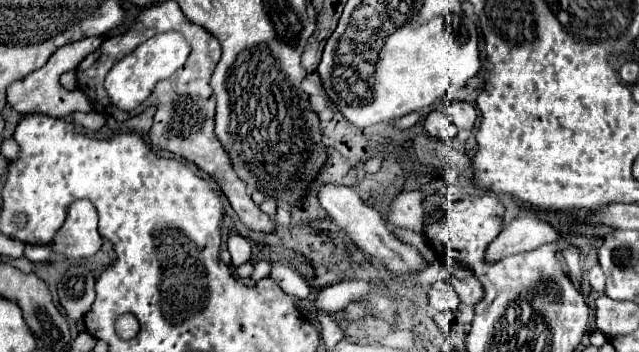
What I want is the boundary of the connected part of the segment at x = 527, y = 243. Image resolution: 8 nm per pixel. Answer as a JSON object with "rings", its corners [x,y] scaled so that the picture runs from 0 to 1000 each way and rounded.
{"rings":[[[815,605],[765,696],[765,707],[759,719],[759,741],[775,747],[775,741],[781,741],[781,736],[787,736],[793,724],[834,713],[834,707],[840,707],[847,696],[872,685],[872,673],[875,673],[872,656],[859,634],[840,622],[837,611]]]}

